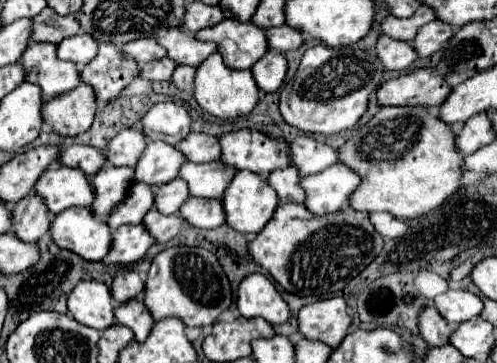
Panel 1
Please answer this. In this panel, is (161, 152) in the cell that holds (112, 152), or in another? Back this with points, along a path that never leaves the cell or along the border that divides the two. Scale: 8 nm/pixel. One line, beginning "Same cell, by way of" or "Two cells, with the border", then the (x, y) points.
Two cells, with the border (134, 167), (137, 166), (138, 160), (141, 158), (142, 152), (145, 151), (145, 149), (147, 148), (147, 145), (150, 143), (150, 140)

